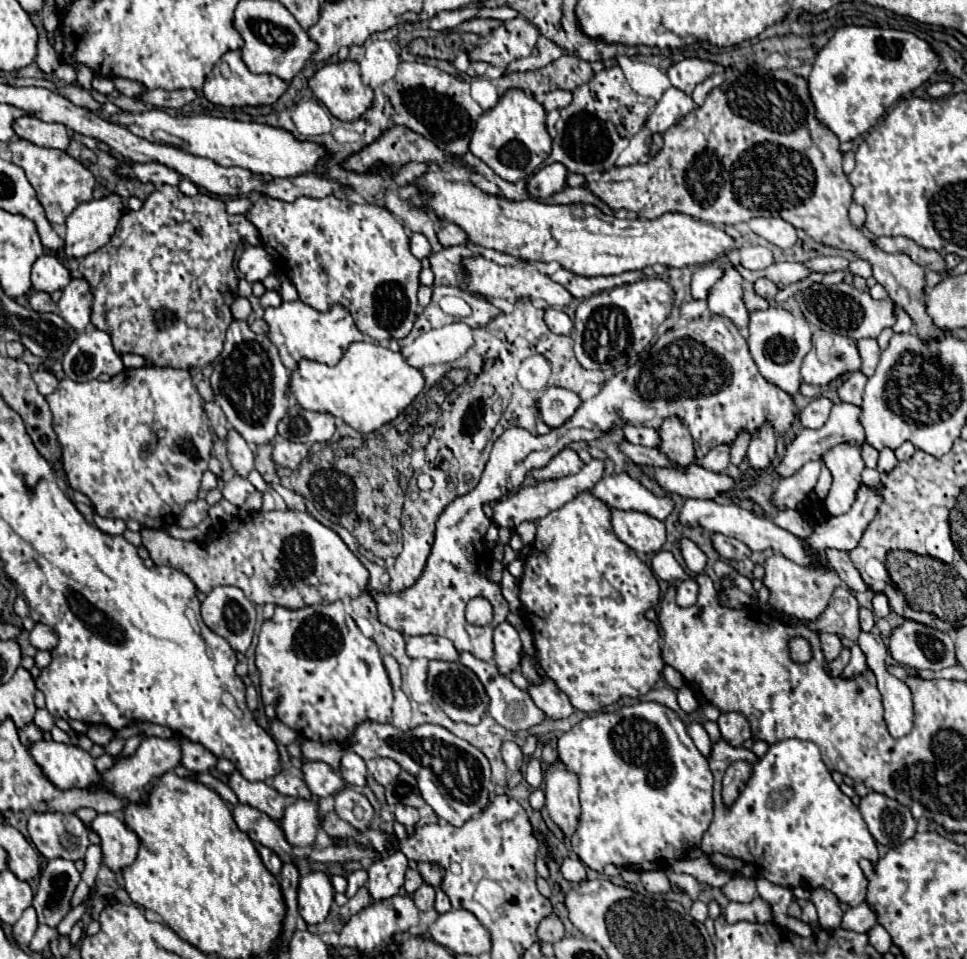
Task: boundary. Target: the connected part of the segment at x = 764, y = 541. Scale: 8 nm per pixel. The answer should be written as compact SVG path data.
M686 499L684 505L682 505L682 511L680 511L680 523L686 525L686 527L704 527L706 531L734 537L734 539L746 543L752 551L774 549L774 551L782 553L786 559L796 561L800 565L816 563L816 553L804 549L800 537L796 537L796 535L780 529L778 525L774 525L768 519L756 517L754 513L750 513L748 509L742 509L738 505L720 505L720 503L712 501L712 499Z

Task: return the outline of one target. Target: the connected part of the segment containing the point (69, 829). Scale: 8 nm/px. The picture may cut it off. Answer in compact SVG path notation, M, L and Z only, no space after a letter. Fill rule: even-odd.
M30 813L28 833L46 859L64 857L78 861L84 859L90 845L88 829L74 813Z

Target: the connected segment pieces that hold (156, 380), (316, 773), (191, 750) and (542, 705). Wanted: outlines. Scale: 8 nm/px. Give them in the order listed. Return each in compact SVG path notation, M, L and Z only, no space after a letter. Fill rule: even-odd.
M142 367L142 369L124 369L122 373L114 375L108 383L102 381L86 381L86 383L76 383L72 379L64 379L60 381L60 387L46 397L46 401L50 403L52 415L54 415L54 431L58 435L58 441L62 445L62 461L64 461L64 471L68 477L68 485L74 491L84 493L92 505L96 507L96 513L100 517L118 517L122 521L128 519L136 519L142 527L150 527L150 529L168 529L170 525L174 525L176 517L182 513L184 505L188 501L194 501L198 497L200 491L200 479L202 473L208 469L208 461L212 457L212 431L208 425L208 417L204 415L202 409L202 397L198 393L198 389L192 385L190 373L188 371L178 371L178 369L160 369L160 367Z
M306 761L302 763L302 773L308 789L318 797L336 795L344 787L344 779L340 777L340 771L318 761Z
M178 739L178 741L180 741L180 747L182 747L180 765L184 765L188 771L204 773L204 771L210 771L216 765L216 755L210 753L204 745L188 741L188 739Z
M544 681L542 685L530 685L530 697L536 707L542 709L550 719L566 719L574 713L570 699L552 681Z

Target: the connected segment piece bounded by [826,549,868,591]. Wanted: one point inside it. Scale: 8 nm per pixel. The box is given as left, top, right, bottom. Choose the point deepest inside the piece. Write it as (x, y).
(841, 562)

